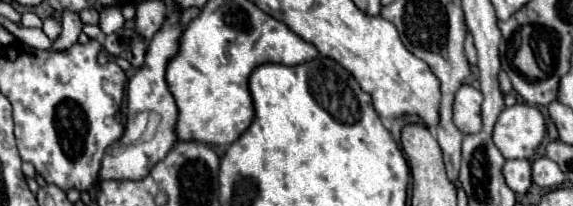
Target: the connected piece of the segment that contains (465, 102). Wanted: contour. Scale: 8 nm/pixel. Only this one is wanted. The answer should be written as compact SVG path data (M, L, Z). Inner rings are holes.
M462 85L454 97L454 125L464 133L478 133L482 127L482 93L472 85Z

